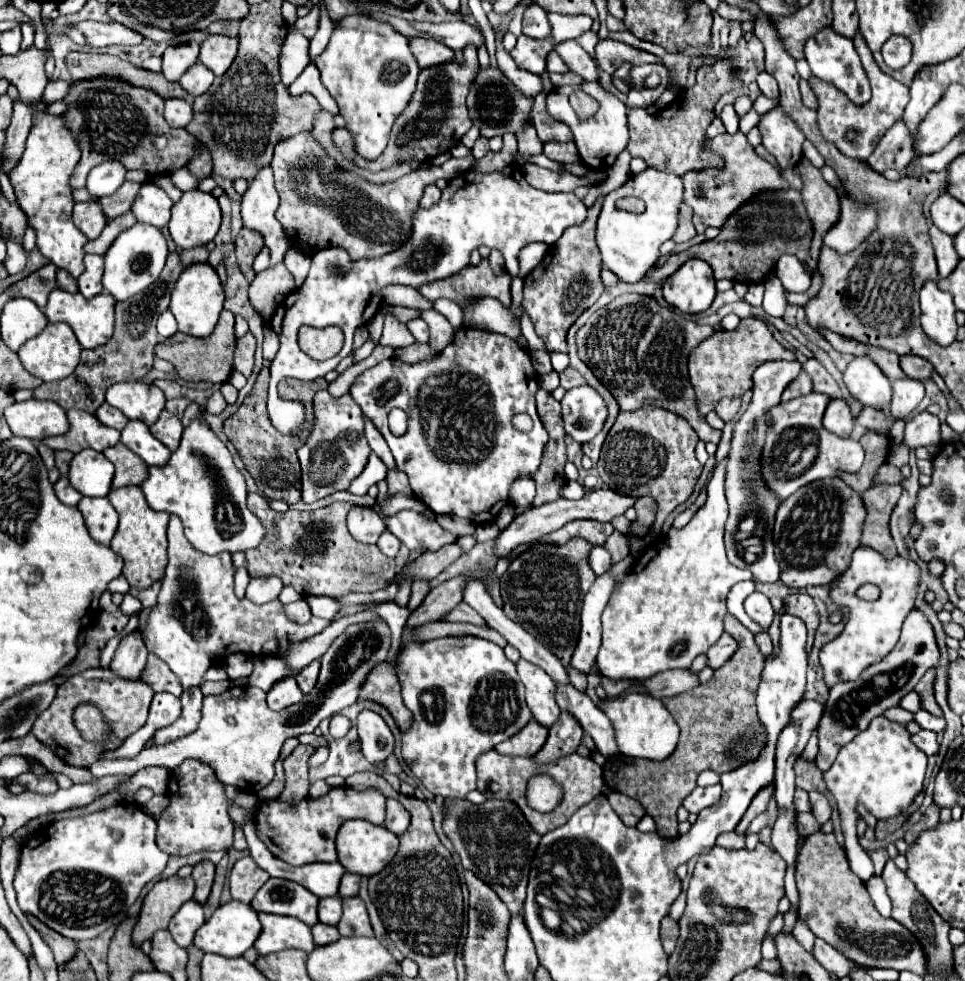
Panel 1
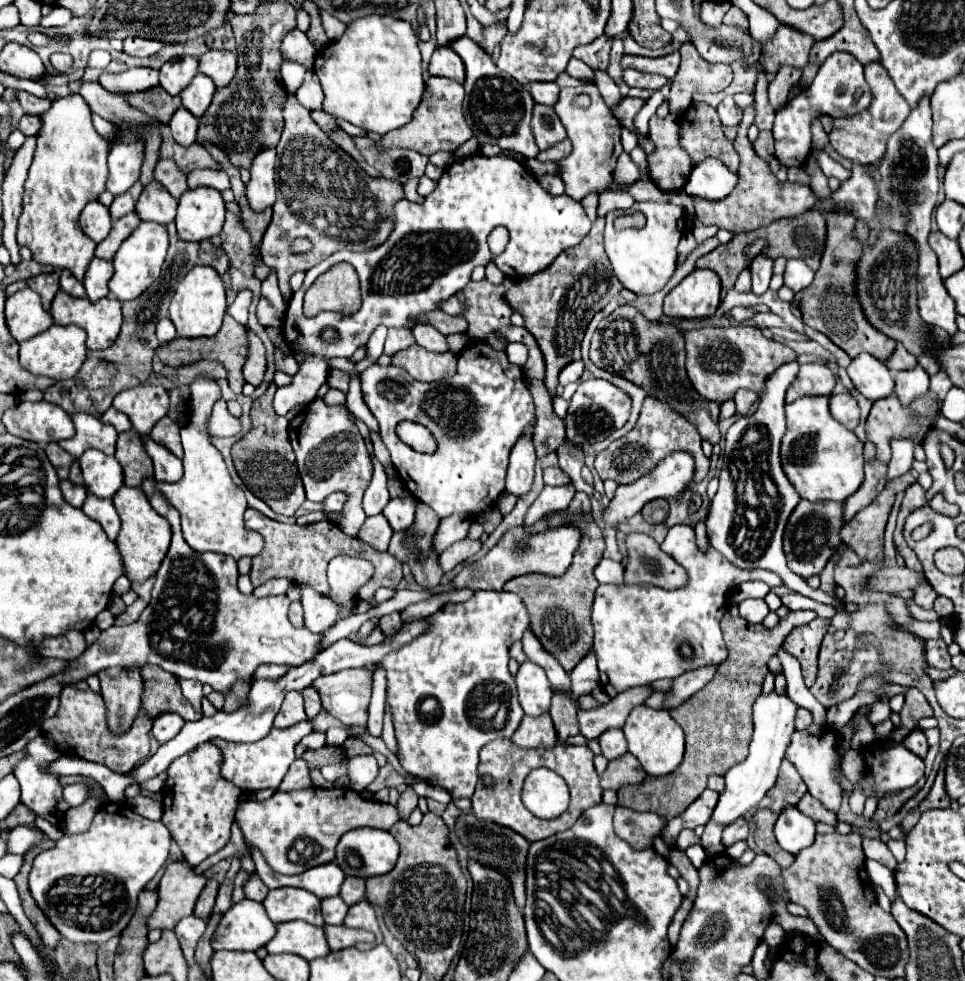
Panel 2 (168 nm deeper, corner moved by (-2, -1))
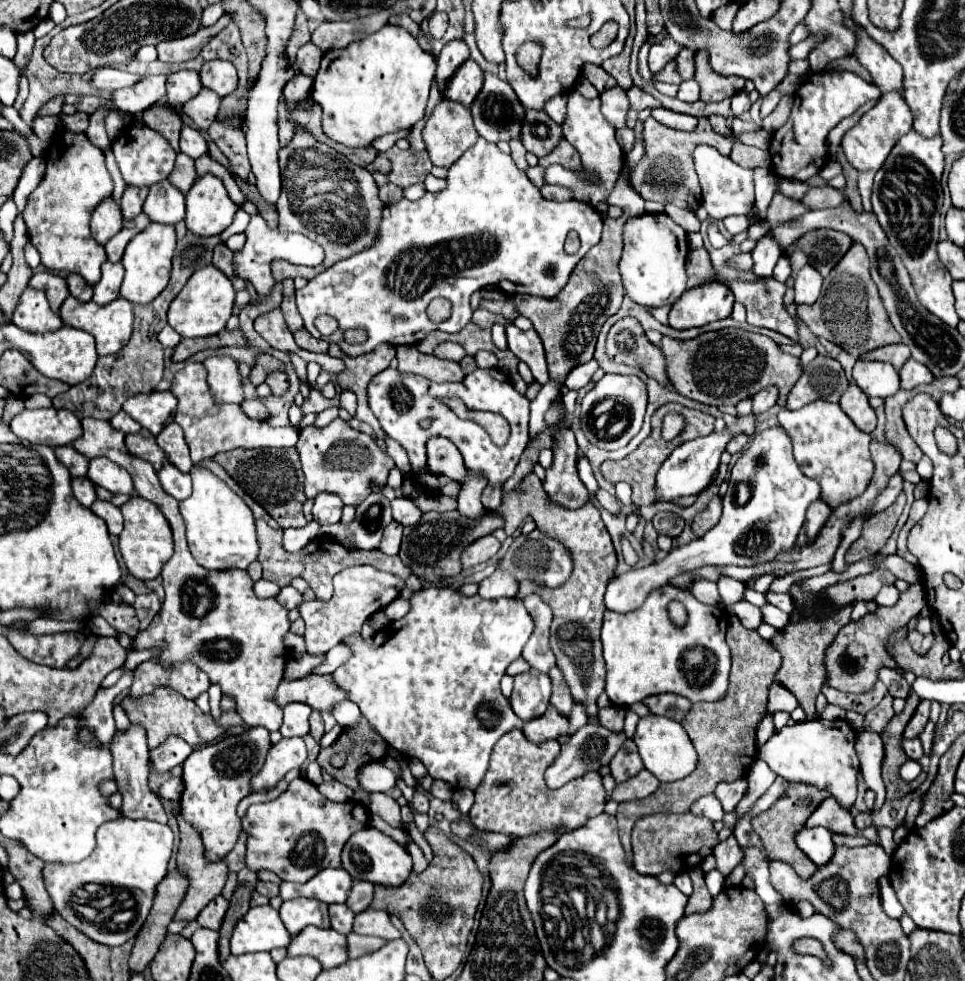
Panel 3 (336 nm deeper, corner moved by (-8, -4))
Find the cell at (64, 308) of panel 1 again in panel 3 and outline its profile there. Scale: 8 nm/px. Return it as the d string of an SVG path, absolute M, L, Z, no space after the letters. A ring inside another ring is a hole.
M69 296L69 298L63 302L63 306L61 306L61 310L59 310L59 316L61 316L63 324L89 332L89 334L95 338L95 342L97 342L97 354L101 354L101 356L119 352L119 350L129 342L129 338L131 338L133 306L131 306L131 302L127 302L125 298L117 298L117 300L113 300L111 304L99 306L99 304L95 304L95 302L81 302L81 300Z

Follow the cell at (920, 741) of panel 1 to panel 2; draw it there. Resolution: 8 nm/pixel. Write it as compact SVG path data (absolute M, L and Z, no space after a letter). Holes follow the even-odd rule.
M915 729L913 733L909 733L909 735L905 737L903 745L905 745L909 751L913 751L915 755L919 755L921 759L925 759L925 755L927 755L927 739L925 739L925 735L923 735L921 729Z

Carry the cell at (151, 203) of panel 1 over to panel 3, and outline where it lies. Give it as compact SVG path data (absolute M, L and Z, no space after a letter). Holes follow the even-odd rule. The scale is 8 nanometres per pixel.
M163 180L149 188L143 212L151 218L151 222L177 224L179 220L185 218L185 198L175 186Z

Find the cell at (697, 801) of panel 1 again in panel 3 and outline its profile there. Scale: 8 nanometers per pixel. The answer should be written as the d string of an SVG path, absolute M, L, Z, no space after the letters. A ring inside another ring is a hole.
M709 794L709 796L703 796L699 802L695 802L691 806L691 812L695 816L705 816L709 820L721 820L723 818L723 808L721 808L721 802L717 800L715 794Z

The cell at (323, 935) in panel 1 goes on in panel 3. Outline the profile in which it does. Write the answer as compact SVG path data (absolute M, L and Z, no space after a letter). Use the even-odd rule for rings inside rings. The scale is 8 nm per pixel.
M355 932L347 934L347 950L349 950L349 958L359 958L363 954L375 952L379 950L383 944L387 944L383 938L375 938L375 936L359 936Z

